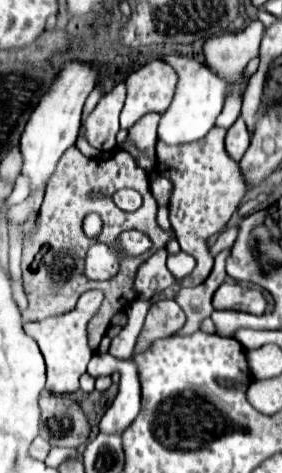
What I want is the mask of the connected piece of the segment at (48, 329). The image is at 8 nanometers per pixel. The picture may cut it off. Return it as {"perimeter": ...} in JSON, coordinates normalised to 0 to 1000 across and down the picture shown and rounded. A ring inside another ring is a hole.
{"perimeter":[[[309,613],[287,622],[273,647],[216,668],[160,672],[145,681],[103,681],[89,685],[89,702],[138,727],[145,748],[167,770],[167,825],[188,833],[252,833],[280,825],[280,795],[309,782],[309,770],[330,753],[330,740],[309,727],[309,689],[323,672],[337,668],[337,655],[351,655],[365,643],[365,617],[358,613]]]}

